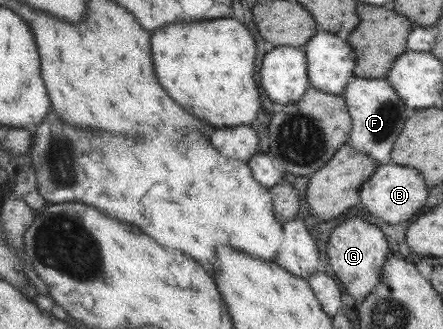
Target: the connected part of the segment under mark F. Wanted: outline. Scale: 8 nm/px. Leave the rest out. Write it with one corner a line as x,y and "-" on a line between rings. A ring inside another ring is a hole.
353,77
343,88
342,97
347,105
347,113
351,117
351,130
349,130
347,144
355,151
371,156
379,164
387,164
391,146
397,134
407,120
409,110
397,97
393,87
387,79
364,79

